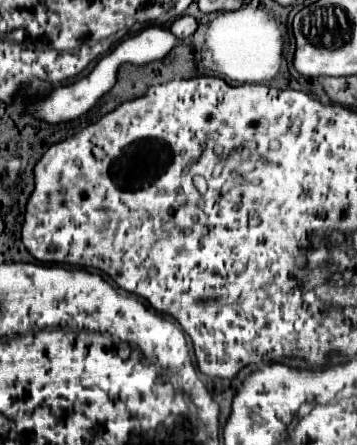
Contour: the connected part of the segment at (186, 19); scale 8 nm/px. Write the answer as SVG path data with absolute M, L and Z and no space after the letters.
M181 16L171 24L171 32L177 38L189 38L197 30L197 20L193 16Z

